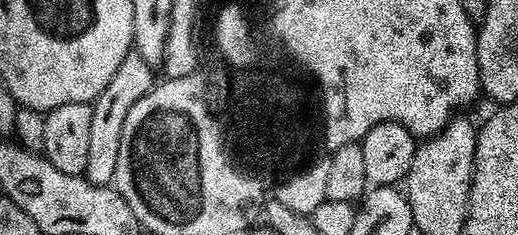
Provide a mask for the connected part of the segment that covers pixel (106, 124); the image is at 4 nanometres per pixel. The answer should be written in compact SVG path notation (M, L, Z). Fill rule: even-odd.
M131 54L119 62L119 70L111 77L111 82L103 86L97 99L92 101L91 114L91 146L87 153L87 166L84 177L92 184L113 184L115 166L119 163L119 138L123 138L123 122L127 122L127 114L131 114L131 106L139 102L155 86L153 80L154 65L148 64L143 57Z

